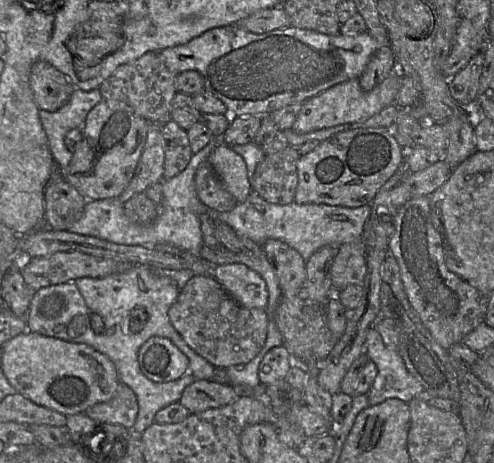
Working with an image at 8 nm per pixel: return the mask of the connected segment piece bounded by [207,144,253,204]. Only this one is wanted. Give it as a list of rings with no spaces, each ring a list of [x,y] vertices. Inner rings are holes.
[[[219,144],[210,153],[207,161],[213,167],[224,188],[236,201],[239,204],[245,202],[253,189],[244,159],[229,145]]]

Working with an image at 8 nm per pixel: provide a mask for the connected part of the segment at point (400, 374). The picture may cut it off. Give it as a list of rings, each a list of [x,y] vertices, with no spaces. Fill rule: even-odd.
[[[374,326],[367,333],[364,353],[378,370],[367,394],[369,406],[392,398],[408,404],[424,390],[421,383],[408,372],[398,351],[384,344]]]

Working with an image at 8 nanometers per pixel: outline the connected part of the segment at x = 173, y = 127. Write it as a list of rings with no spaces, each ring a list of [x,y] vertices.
[[[169,119],[160,127],[165,152],[163,179],[171,179],[187,167],[193,153],[187,132],[176,122]]]

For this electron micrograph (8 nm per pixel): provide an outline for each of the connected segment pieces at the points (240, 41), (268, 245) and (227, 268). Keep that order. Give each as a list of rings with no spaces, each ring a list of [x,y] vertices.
[[[289,26],[287,28],[283,28],[280,30],[275,30],[271,32],[267,32],[264,34],[254,34],[248,32],[239,27],[224,27],[211,30],[204,35],[197,37],[190,42],[179,45],[173,48],[168,48],[158,52],[158,56],[168,68],[170,72],[175,75],[178,75],[185,71],[196,71],[202,75],[204,79],[204,90],[214,97],[221,100],[227,107],[228,112],[230,112],[233,117],[243,117],[243,116],[264,116],[269,115],[272,112],[281,109],[287,105],[295,104],[295,103],[303,103],[306,100],[319,95],[325,90],[336,86],[338,84],[344,83],[351,79],[359,79],[364,73],[367,64],[373,54],[376,52],[378,48],[378,43],[376,39],[368,32],[365,31],[356,36],[345,36],[342,34],[338,35],[326,35],[321,34],[315,31],[295,28]]]
[[[269,239],[261,245],[273,267],[282,294],[299,294],[306,279],[305,261],[301,255],[280,240]]]
[[[216,265],[214,279],[240,305],[264,310],[267,307],[268,288],[261,276],[246,265]]]

